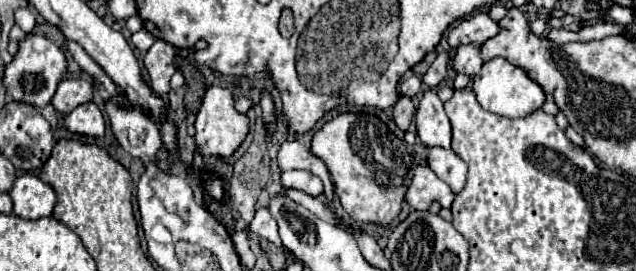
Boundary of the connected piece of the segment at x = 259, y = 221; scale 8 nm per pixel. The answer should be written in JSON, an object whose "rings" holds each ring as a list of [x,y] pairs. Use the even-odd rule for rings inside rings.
{"rings":[[[263,207],[263,209],[257,211],[257,215],[255,215],[253,223],[251,223],[251,231],[257,233],[257,235],[261,235],[261,237],[265,237],[265,239],[271,241],[271,243],[275,243],[275,247],[279,247],[283,253],[287,253],[287,249],[283,247],[283,243],[281,243],[281,239],[279,239],[277,223],[275,223],[275,219],[271,217],[271,213],[269,213],[267,207]]]}

